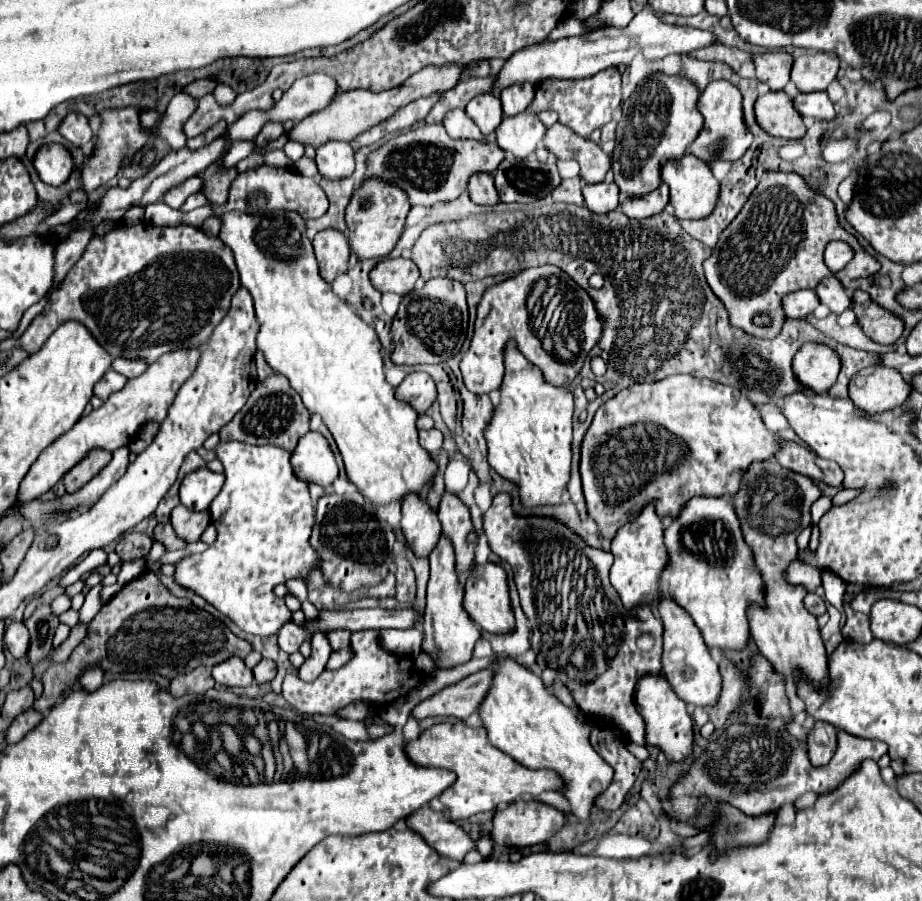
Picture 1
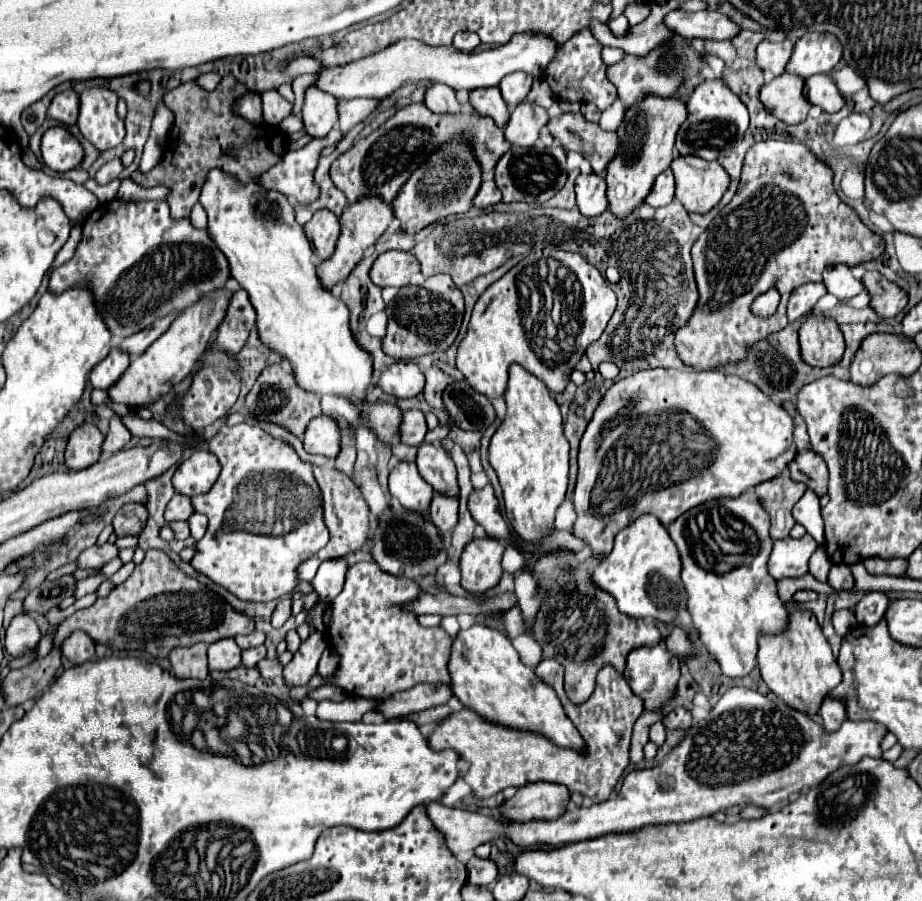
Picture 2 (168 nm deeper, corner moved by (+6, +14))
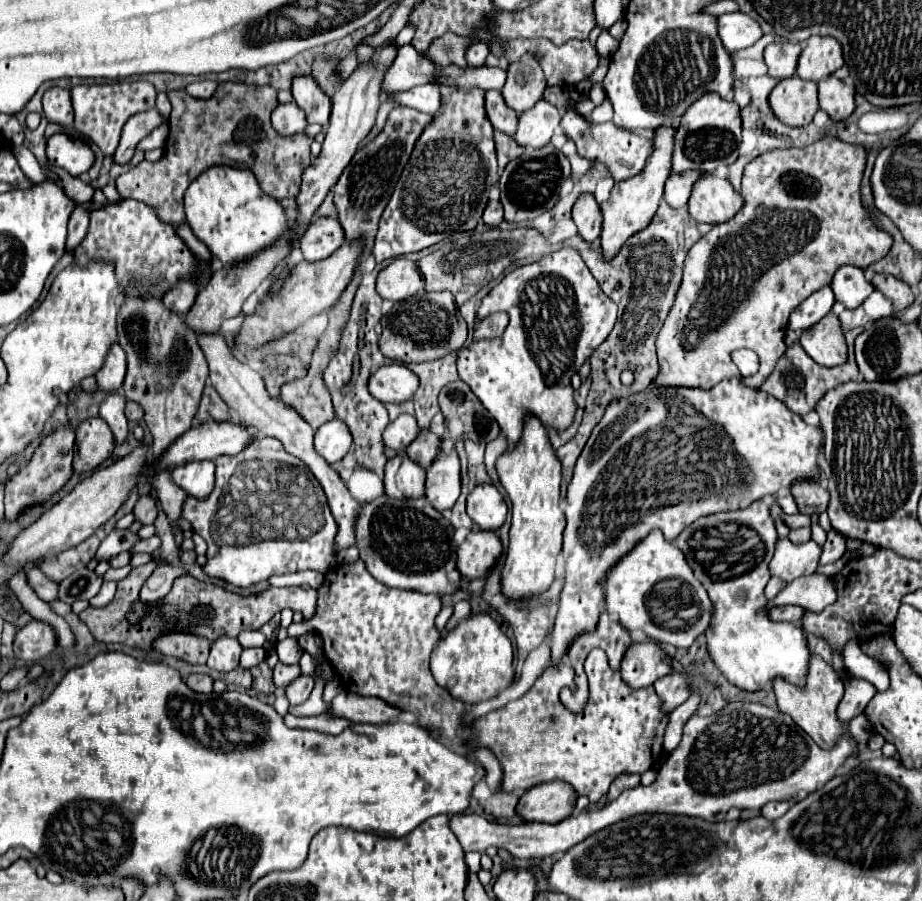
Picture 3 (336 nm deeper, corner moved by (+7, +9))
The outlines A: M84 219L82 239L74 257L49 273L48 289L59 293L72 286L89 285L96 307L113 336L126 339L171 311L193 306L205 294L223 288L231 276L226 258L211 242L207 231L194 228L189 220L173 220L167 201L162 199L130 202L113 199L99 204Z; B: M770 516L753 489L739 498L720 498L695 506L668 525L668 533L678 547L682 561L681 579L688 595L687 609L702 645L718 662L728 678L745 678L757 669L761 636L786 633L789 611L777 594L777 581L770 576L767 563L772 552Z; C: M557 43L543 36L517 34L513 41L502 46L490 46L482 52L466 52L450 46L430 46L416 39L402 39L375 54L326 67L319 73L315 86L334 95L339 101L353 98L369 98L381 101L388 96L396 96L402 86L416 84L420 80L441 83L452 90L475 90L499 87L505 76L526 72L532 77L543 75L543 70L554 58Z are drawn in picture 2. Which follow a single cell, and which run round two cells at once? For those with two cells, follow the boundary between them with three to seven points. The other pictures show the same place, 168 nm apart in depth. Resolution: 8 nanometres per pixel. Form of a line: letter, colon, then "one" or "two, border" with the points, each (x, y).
A: one
B: one
C: one

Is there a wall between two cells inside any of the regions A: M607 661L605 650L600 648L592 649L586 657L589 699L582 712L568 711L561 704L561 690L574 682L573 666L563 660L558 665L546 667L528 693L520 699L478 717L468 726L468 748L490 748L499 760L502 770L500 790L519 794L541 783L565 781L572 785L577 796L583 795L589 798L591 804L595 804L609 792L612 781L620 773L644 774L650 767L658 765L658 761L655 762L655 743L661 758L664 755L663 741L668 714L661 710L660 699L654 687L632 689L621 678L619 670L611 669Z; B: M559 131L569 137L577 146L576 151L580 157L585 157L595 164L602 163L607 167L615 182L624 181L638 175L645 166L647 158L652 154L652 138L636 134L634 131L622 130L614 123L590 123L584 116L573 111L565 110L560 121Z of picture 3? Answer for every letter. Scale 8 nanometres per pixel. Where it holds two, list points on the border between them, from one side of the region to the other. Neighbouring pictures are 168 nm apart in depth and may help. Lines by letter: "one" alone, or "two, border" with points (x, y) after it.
A: one
B: one

